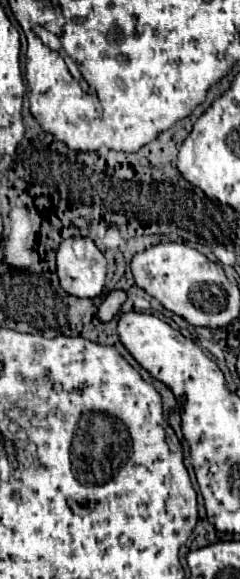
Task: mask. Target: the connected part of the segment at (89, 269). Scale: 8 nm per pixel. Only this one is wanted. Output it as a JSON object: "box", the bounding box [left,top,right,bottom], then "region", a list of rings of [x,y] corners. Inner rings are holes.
{"box":[58,239,106,299],"region":[[[66,239],[58,247],[58,277],[68,295],[94,299],[104,289],[106,259],[92,239]]]}

